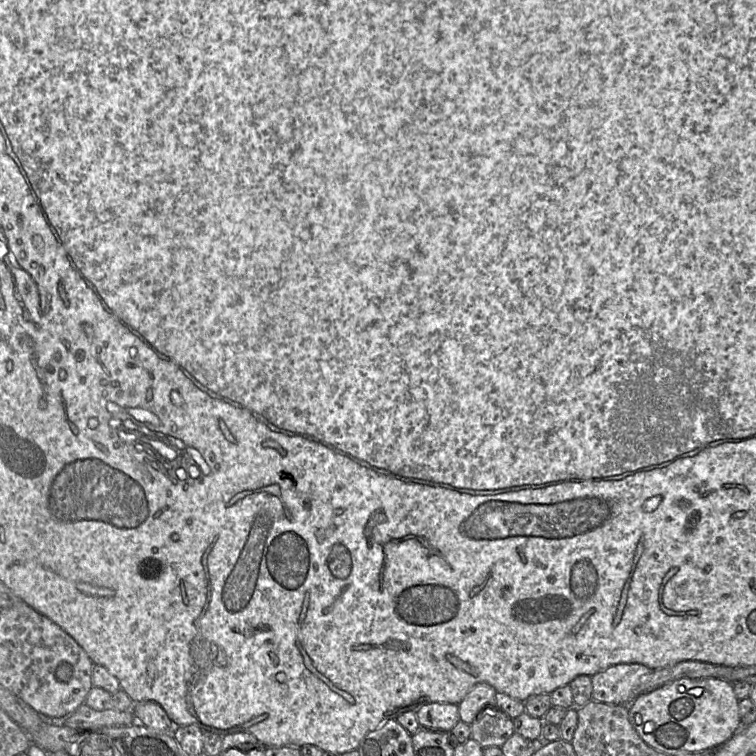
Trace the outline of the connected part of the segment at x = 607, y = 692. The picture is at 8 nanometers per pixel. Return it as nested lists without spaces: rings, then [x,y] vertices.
[[[617,664],[591,676],[592,700],[607,704],[628,706],[639,696],[639,687],[650,675],[648,667]]]

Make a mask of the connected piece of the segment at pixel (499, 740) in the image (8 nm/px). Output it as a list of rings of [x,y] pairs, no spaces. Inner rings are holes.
[[[488,705],[470,724],[471,738],[483,748],[501,747],[514,734],[513,719],[494,705]]]

